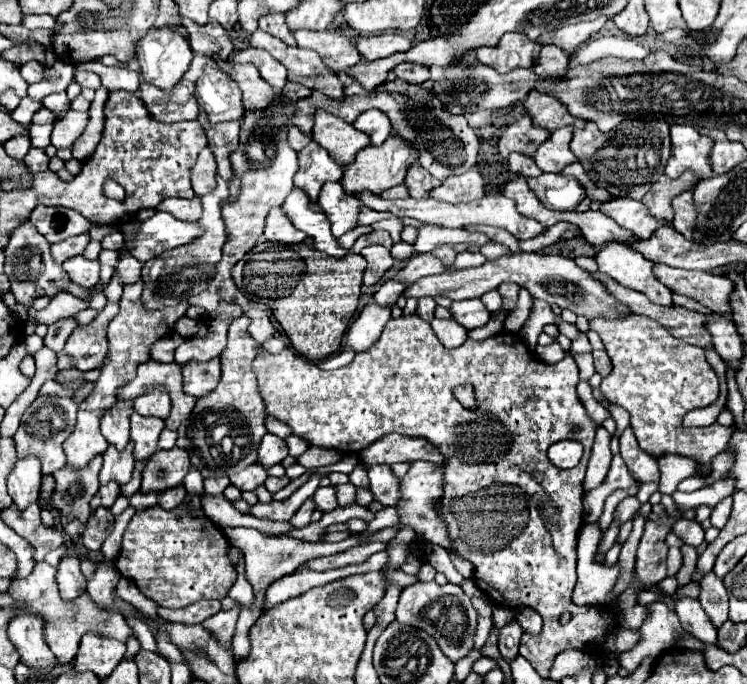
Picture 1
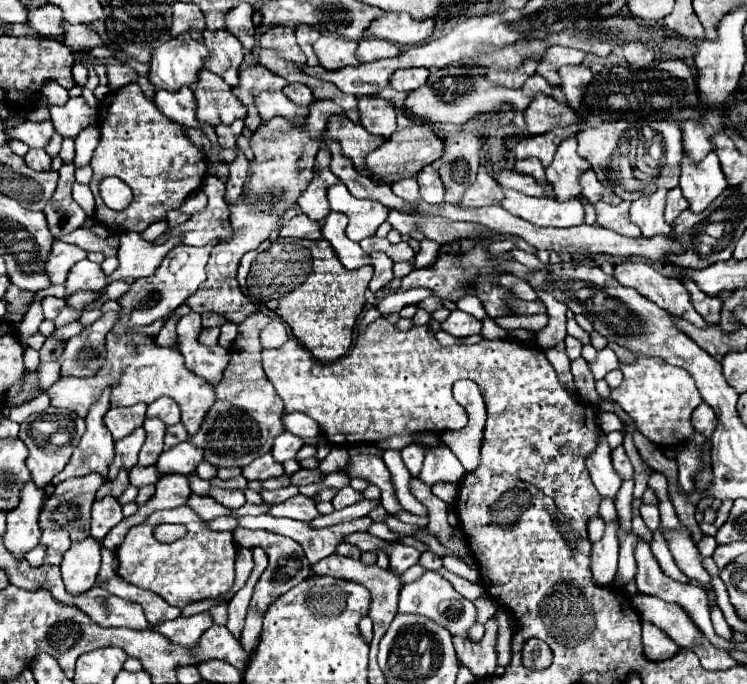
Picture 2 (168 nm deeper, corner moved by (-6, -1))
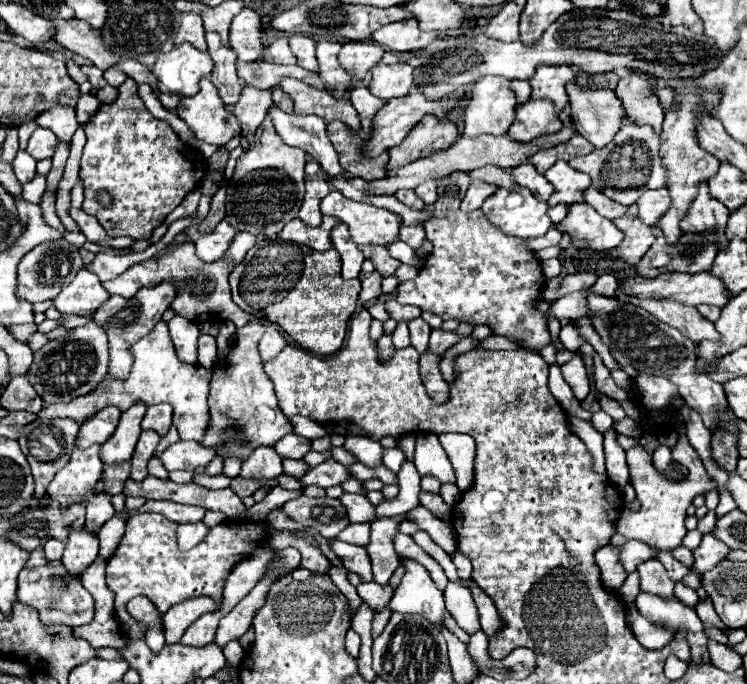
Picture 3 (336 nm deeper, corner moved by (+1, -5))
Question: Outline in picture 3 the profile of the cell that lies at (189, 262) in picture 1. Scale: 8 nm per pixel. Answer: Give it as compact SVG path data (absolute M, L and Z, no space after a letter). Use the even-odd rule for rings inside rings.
M162 282L154 288L140 288L134 298L122 298L122 296L112 296L96 314L94 322L104 328L108 334L108 344L110 344L110 364L108 364L108 376L114 376L122 380L122 376L128 376L134 358L130 356L130 344L138 342L142 336L146 336L156 322L160 322L164 310L168 310L170 300L176 296L176 286L172 282Z

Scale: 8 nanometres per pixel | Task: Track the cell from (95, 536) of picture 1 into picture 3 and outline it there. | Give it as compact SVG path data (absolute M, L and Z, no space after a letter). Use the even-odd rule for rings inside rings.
M104 492L90 496L90 500L86 502L86 530L98 532L102 524L110 520L114 514L116 512L110 504L110 496L106 496Z

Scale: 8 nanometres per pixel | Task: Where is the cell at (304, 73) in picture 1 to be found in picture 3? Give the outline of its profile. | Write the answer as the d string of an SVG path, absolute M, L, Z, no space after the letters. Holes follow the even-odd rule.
M286 78L280 86L290 100L294 102L294 114L316 114L322 120L326 120L328 124L334 120L344 122L354 134L360 130L360 120L358 120L358 112L354 110L354 106L350 102L344 100L336 100L332 94L328 94L326 90L318 90L314 86L308 86L300 80L290 80Z

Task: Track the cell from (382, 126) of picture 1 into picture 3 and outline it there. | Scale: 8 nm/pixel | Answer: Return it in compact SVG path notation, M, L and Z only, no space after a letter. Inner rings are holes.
M360 82L360 84L354 86L350 100L352 100L352 106L358 110L358 116L360 116L360 124L362 124L360 134L362 136L370 136L370 132L372 132L372 118L382 108L384 100L372 96L370 90L366 88L366 82Z

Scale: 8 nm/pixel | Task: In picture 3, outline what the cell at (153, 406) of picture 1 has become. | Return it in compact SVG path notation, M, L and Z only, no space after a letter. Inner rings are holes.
M154 404L148 406L146 416L142 420L142 430L156 430L160 436L164 436L172 426L172 408L170 404Z

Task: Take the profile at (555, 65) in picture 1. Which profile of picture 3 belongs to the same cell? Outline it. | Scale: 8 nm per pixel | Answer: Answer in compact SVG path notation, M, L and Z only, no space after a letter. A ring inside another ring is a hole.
M568 84L566 92L570 96L570 114L574 128L596 148L606 146L616 136L616 132L622 126L622 120L626 118L622 102L616 98L612 90L582 90L578 84Z

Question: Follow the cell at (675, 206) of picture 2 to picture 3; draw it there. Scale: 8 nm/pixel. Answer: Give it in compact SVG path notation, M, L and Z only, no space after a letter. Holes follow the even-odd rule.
M662 188L662 190L648 190L648 192L644 192L636 200L636 204L638 204L638 210L640 210L638 212L640 220L644 224L652 226L668 210L668 206L670 206L670 194L668 194L666 188Z

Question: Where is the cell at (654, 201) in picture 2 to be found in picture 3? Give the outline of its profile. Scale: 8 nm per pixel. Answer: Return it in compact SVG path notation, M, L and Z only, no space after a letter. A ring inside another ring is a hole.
M632 204L624 216L616 218L614 224L624 232L624 240L618 248L610 250L610 256L626 262L628 266L638 264L638 260L648 252L650 244L654 242L652 228L646 226L638 218L638 206L636 204Z

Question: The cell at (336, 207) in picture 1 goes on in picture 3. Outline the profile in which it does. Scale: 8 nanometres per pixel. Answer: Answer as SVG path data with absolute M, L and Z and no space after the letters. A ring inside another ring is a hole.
M330 190L322 200L322 214L340 218L350 228L350 240L356 244L390 246L400 240L402 220L396 212L348 200L338 190Z

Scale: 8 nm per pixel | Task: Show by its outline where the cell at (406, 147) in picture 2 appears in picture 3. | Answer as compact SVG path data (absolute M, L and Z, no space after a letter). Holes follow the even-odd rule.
M426 116L422 124L414 126L414 132L402 140L402 144L390 148L388 170L406 166L416 158L428 156L432 152L442 152L454 144L458 138L458 128L452 120L438 120L436 116Z

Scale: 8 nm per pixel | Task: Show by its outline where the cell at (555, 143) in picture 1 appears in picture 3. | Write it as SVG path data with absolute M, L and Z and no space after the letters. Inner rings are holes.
M558 160L550 170L546 170L544 176L554 186L554 194L548 200L550 206L556 206L558 202L564 202L564 204L584 202L584 190L592 186L588 174L582 174L570 168L568 162L562 162L562 160Z

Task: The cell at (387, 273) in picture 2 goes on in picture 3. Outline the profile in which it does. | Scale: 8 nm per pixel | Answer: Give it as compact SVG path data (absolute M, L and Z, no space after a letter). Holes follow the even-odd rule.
M364 260L364 266L362 266L362 272L360 272L358 280L362 282L360 302L370 302L372 298L378 298L382 294L382 290L380 290L382 276L374 270L374 266L372 266L370 260Z

